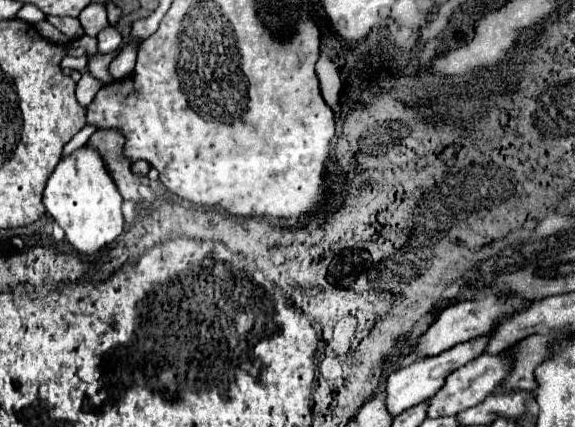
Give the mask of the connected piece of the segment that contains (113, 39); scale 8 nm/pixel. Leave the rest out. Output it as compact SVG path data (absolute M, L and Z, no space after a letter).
M112 25L104 27L104 29L96 35L96 39L98 39L98 53L112 53L114 49L118 49L118 45L122 42L120 33L118 33L116 27L112 27Z

